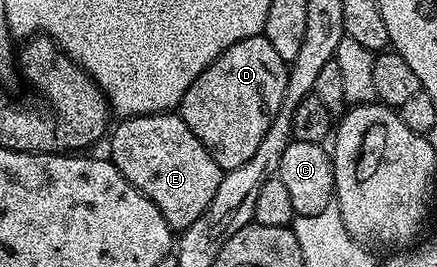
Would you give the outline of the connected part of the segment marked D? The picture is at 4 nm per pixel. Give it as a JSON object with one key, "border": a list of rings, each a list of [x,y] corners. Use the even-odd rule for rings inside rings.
{"border":[[[261,33],[230,45],[186,89],[178,108],[180,119],[202,141],[206,153],[214,157],[221,172],[246,165],[258,145],[262,145],[262,137],[266,137],[273,117],[280,112],[288,68],[289,64],[278,57],[274,45]]]}

